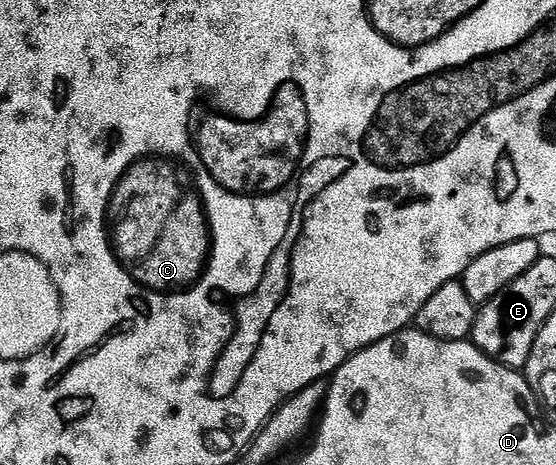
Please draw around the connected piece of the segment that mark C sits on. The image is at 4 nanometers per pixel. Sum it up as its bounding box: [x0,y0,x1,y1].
[102,153,220,297]

